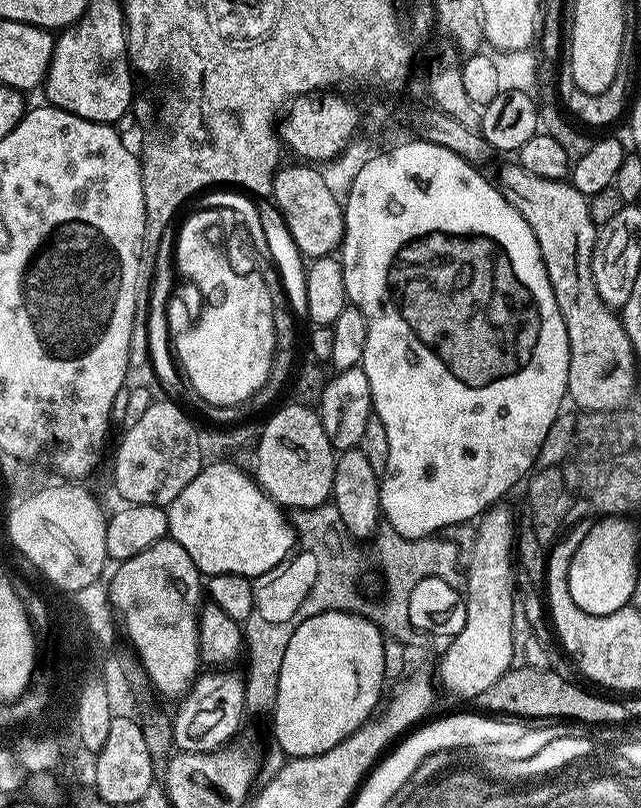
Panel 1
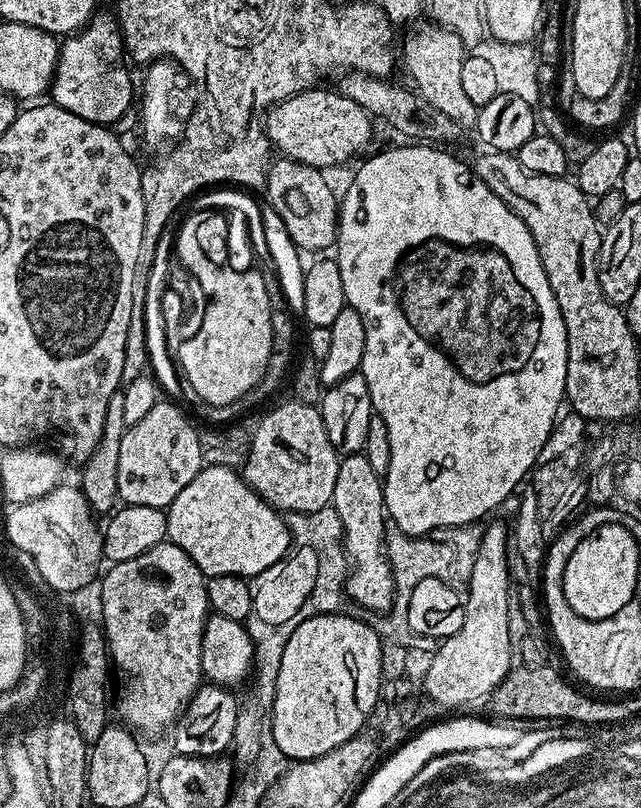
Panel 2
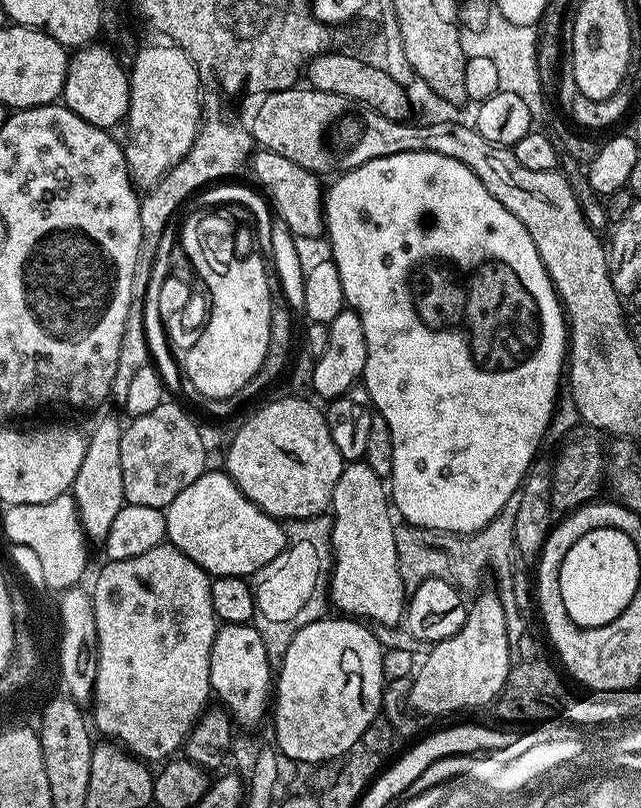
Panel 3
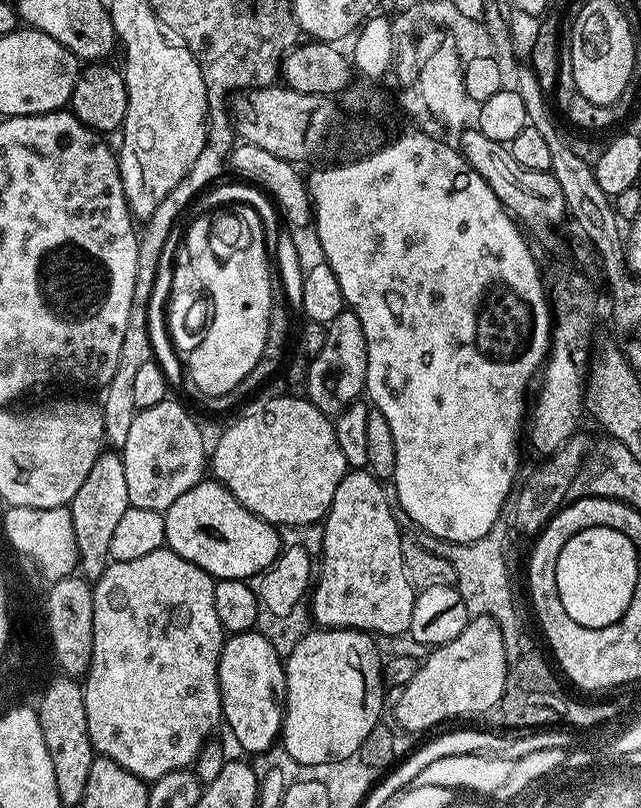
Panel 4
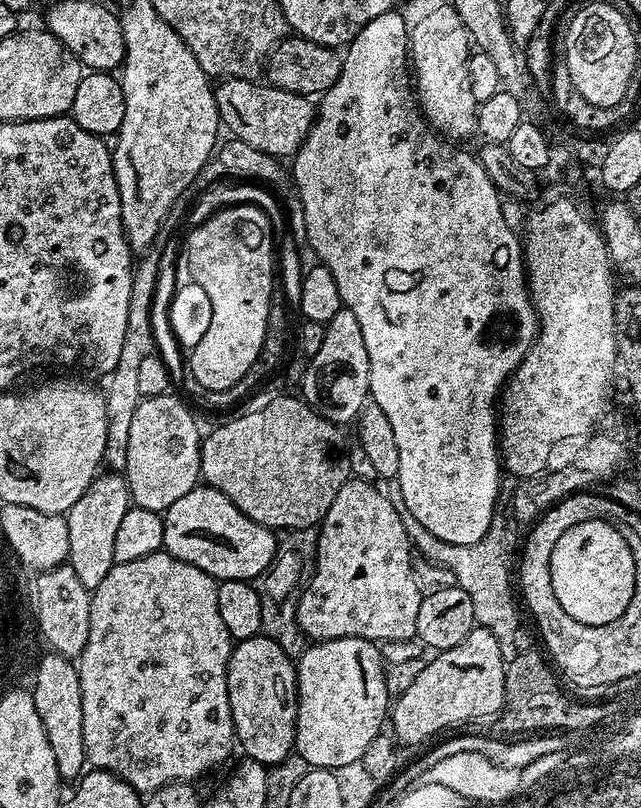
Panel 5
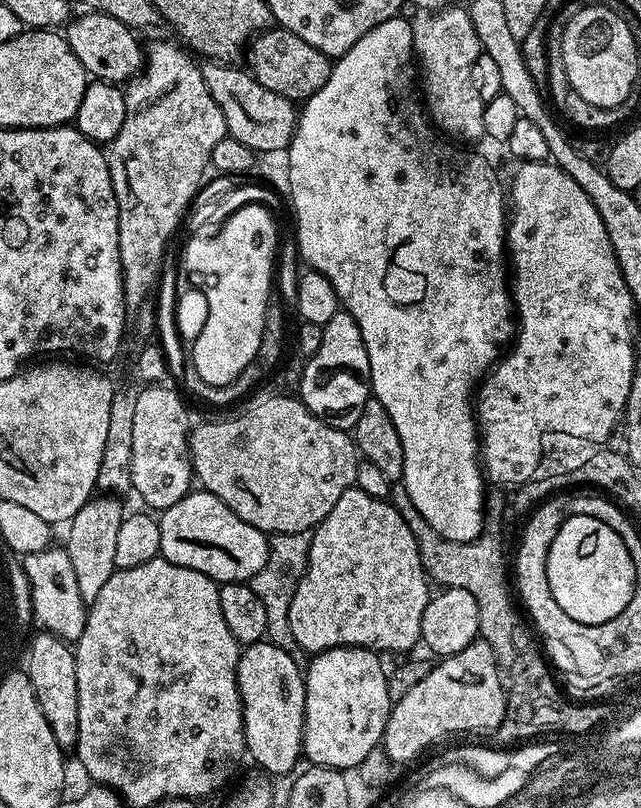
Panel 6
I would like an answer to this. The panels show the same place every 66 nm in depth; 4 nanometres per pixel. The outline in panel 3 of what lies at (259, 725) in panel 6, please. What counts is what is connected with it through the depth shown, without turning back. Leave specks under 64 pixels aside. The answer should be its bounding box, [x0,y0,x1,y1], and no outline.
[210,623,274,728]

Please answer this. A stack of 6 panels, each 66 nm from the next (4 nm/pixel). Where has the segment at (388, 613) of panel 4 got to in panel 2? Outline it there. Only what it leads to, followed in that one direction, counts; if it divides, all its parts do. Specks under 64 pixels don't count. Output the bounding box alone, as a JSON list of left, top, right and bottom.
[331,454,396,614]

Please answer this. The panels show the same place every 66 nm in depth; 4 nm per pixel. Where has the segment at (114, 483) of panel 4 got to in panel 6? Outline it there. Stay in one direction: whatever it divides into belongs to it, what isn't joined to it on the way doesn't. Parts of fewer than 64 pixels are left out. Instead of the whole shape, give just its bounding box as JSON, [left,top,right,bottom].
[66,494,126,606]

